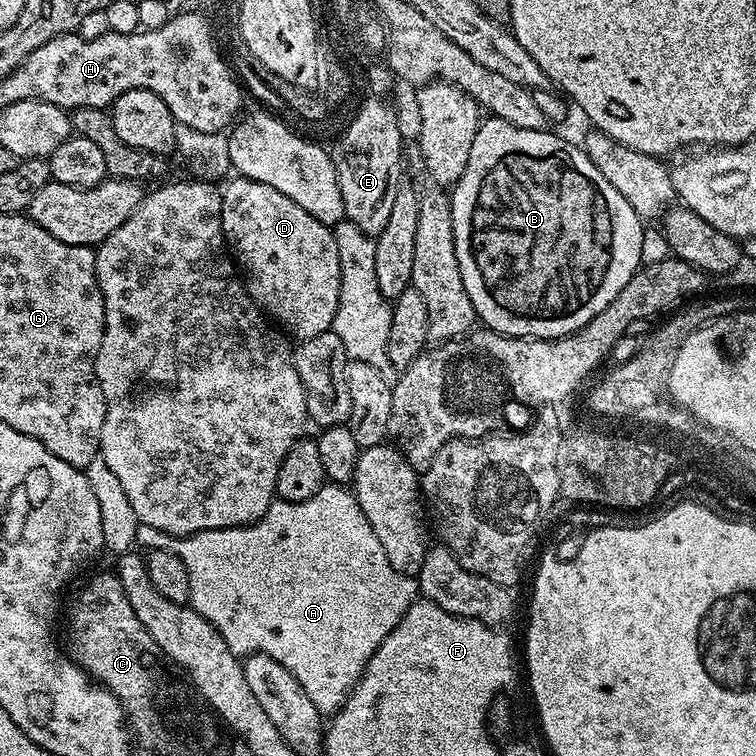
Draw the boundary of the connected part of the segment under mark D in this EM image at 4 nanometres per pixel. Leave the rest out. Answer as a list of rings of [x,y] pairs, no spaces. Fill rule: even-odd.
[[[243,178],[235,179],[229,179],[229,184],[222,188],[222,230],[225,245],[230,249],[231,255],[238,258],[244,287],[248,289],[250,298],[285,333],[293,337],[296,335],[297,341],[314,338],[314,334],[329,331],[340,301],[338,244],[334,242],[332,228],[318,222],[314,214],[306,214],[306,210],[302,210],[298,202],[286,198],[286,194],[278,194],[274,186]]]

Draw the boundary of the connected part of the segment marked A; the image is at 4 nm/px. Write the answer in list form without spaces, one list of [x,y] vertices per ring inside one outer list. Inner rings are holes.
[[[331,482],[325,483],[324,488],[318,490],[318,494],[302,502],[290,502],[279,498],[273,500],[266,514],[262,514],[262,518],[258,518],[253,524],[222,530],[202,530],[179,537],[175,544],[175,554],[182,558],[182,566],[186,566],[186,575],[190,578],[190,607],[216,627],[218,634],[222,634],[222,642],[226,642],[226,646],[230,646],[230,650],[236,656],[243,658],[261,652],[274,658],[274,662],[282,662],[282,666],[286,666],[286,670],[290,670],[290,674],[298,678],[302,690],[306,690],[310,702],[314,702],[321,714],[334,714],[344,705],[352,692],[352,687],[360,680],[365,666],[378,650],[378,646],[382,646],[382,642],[394,630],[394,626],[402,622],[409,606],[418,600],[417,577],[402,574],[394,570],[394,566],[390,566],[390,558],[386,558],[386,550],[382,550],[382,542],[378,542],[378,534],[374,534],[374,526],[366,522],[366,514],[362,514],[362,506],[358,506],[355,491]]]

